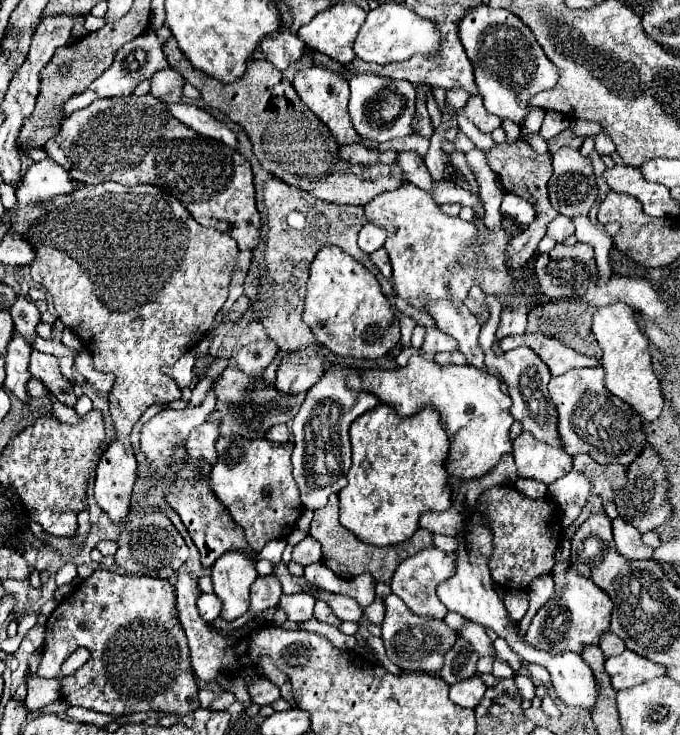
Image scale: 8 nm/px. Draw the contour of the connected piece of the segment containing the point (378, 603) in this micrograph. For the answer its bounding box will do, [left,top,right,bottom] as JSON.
[365,598,385,624]

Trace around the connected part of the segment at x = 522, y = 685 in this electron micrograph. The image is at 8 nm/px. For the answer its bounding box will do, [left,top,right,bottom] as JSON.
[515,676,535,700]

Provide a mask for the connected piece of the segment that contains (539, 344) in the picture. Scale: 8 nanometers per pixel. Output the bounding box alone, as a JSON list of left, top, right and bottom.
[497,334,601,376]

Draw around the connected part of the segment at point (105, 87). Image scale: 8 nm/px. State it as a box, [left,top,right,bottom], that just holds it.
[65,30,167,116]

